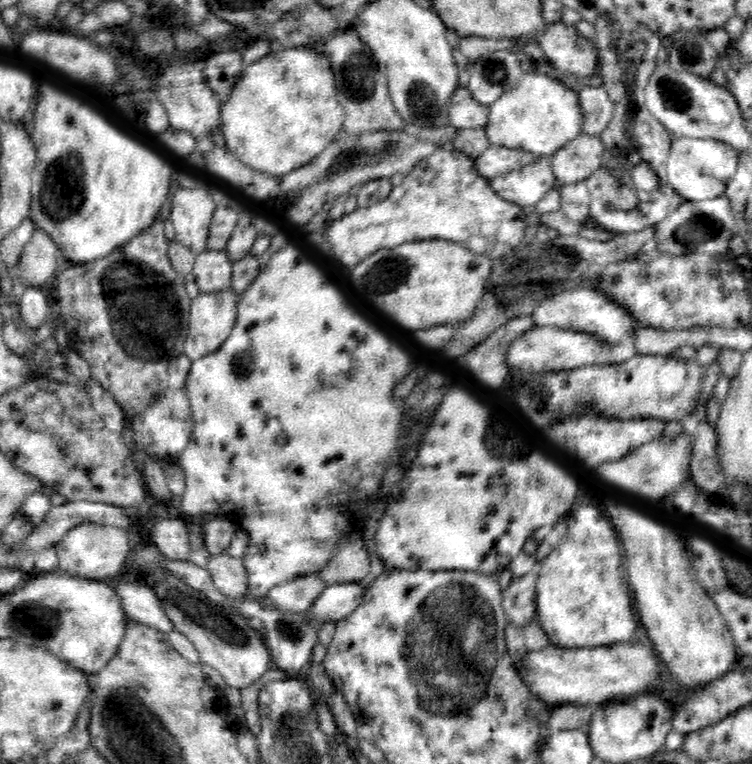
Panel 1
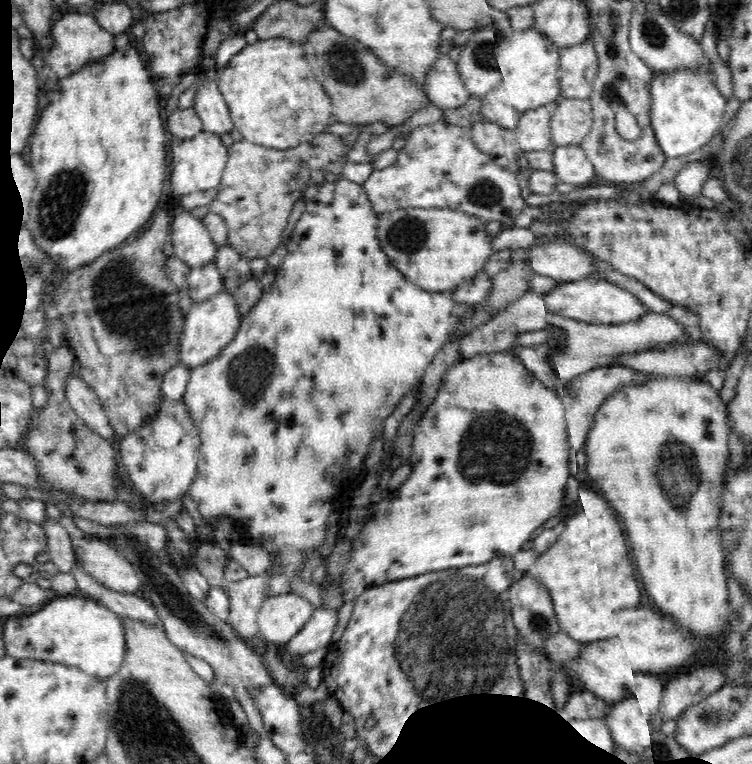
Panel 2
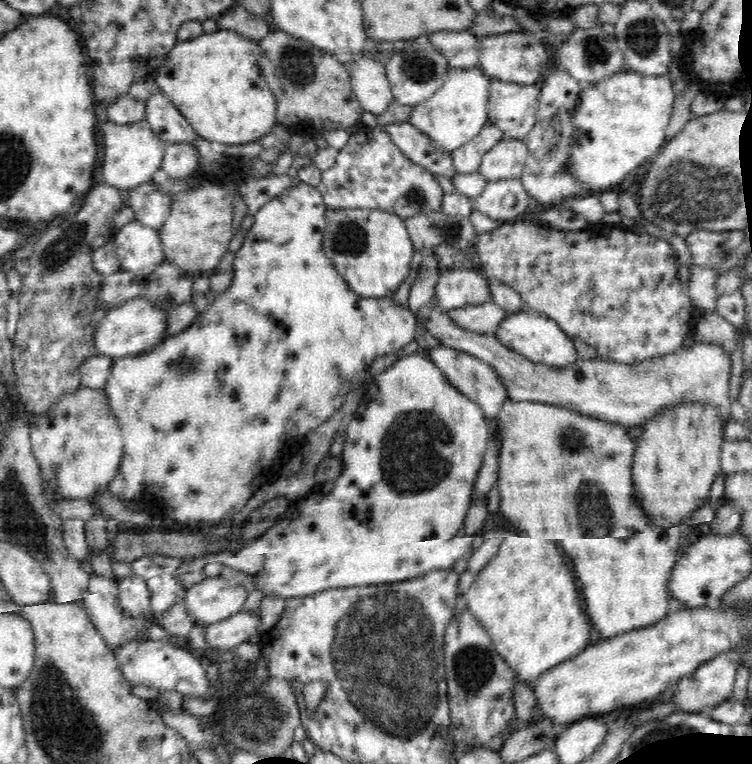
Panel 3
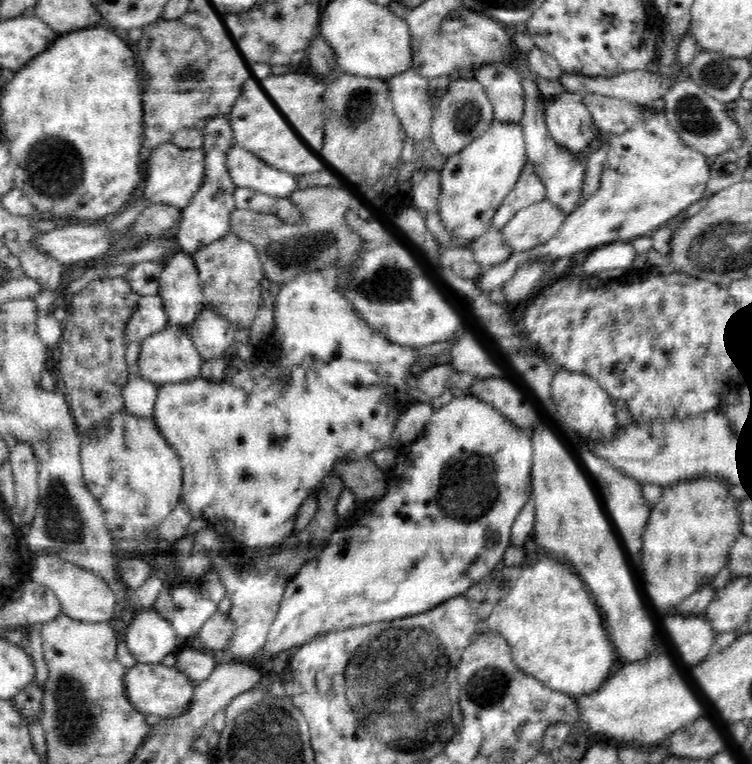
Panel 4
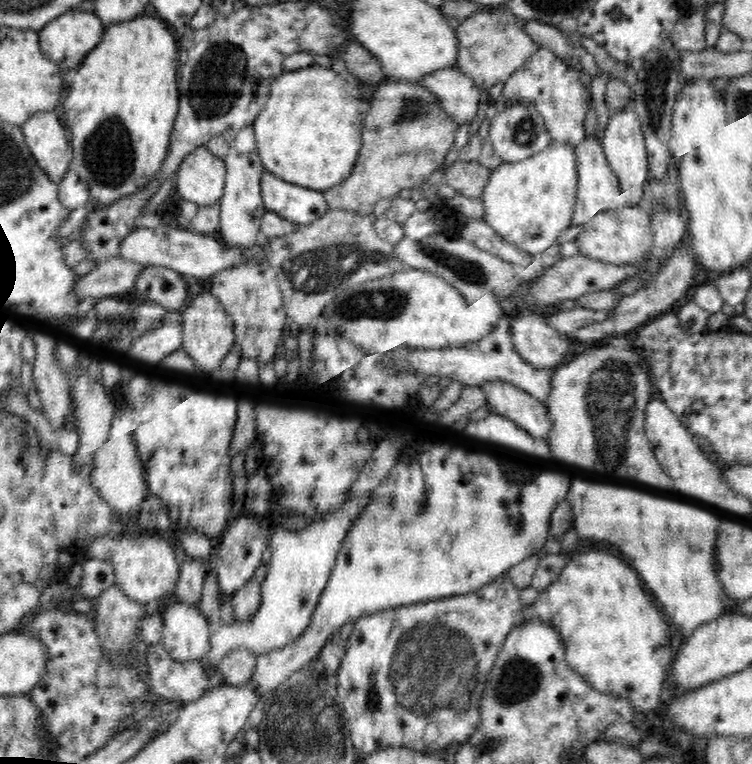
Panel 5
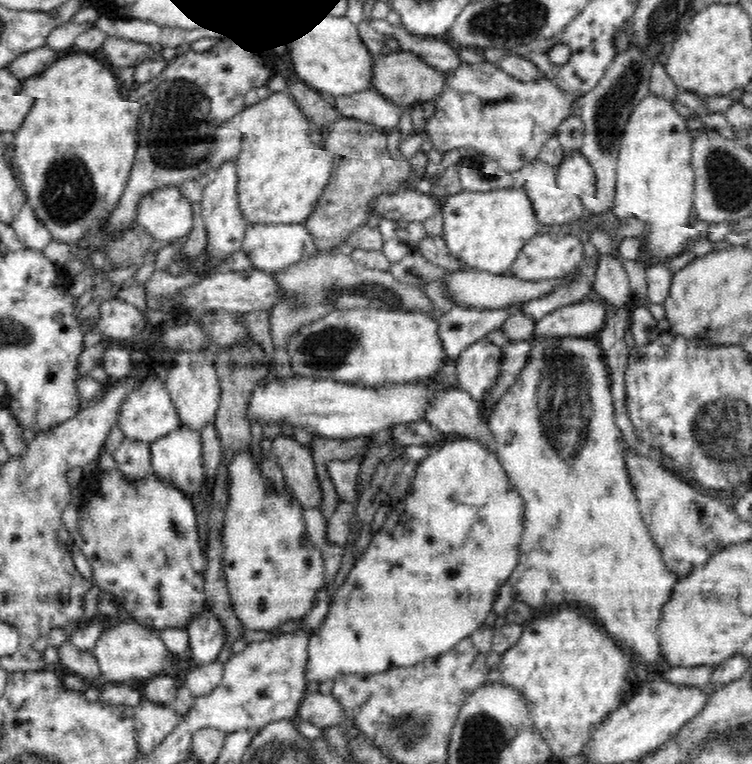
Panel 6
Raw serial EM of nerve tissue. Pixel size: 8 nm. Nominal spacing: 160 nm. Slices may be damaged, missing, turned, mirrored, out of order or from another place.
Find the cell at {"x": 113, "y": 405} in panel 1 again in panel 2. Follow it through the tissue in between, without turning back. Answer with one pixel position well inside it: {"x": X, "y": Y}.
{"x": 83, "y": 401}

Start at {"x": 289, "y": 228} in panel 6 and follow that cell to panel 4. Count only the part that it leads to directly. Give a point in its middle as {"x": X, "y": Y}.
{"x": 248, "y": 173}

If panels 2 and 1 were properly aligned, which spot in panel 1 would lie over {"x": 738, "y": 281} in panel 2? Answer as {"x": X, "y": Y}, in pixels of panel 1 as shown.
{"x": 730, "y": 336}

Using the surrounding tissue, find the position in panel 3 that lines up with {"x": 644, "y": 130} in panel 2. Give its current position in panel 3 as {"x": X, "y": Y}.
{"x": 580, "y": 146}

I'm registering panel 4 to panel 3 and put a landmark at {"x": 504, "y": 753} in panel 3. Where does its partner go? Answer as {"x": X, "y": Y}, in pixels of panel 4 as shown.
{"x": 521, "y": 757}

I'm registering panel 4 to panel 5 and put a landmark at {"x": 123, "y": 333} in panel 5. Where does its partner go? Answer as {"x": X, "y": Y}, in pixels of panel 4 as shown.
{"x": 95, "y": 331}

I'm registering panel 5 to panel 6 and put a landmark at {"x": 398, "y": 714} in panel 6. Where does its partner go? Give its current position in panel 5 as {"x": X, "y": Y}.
{"x": 422, "y": 664}

